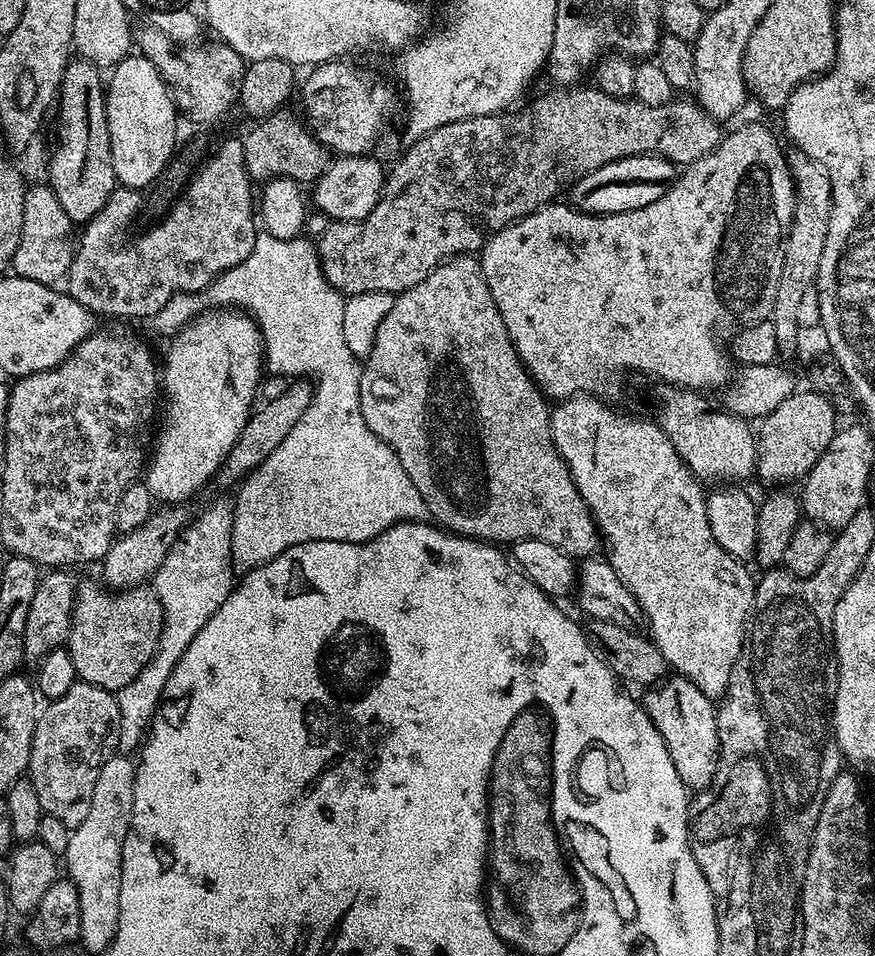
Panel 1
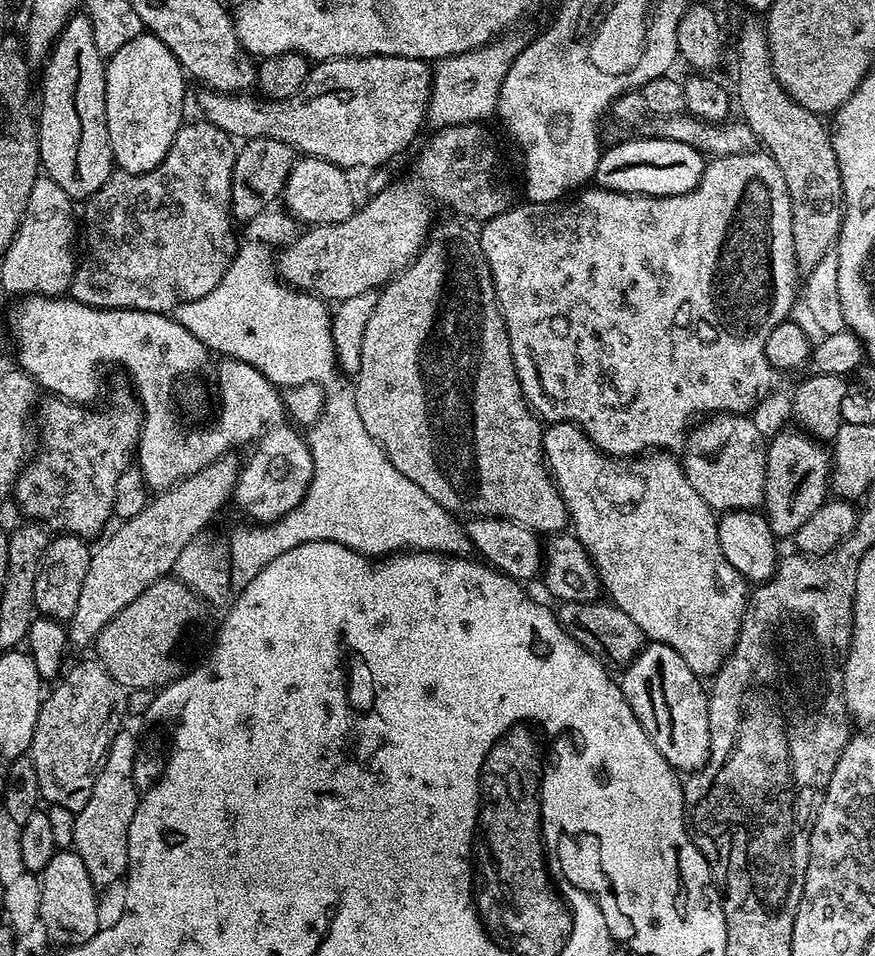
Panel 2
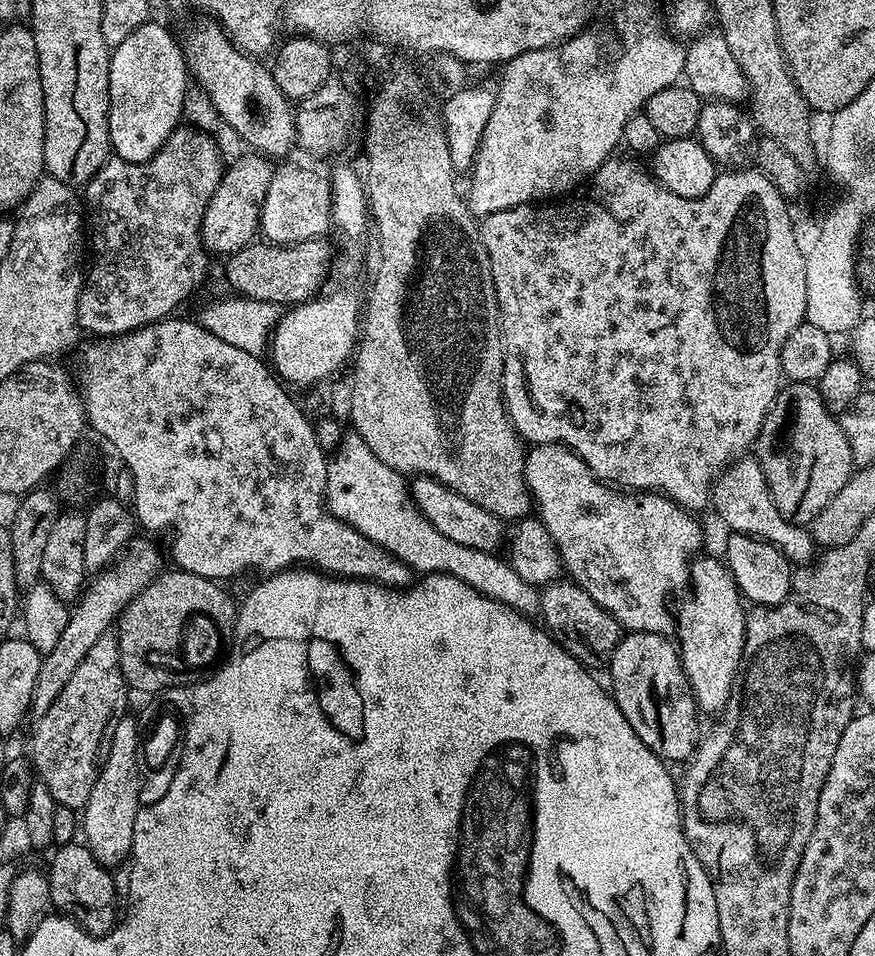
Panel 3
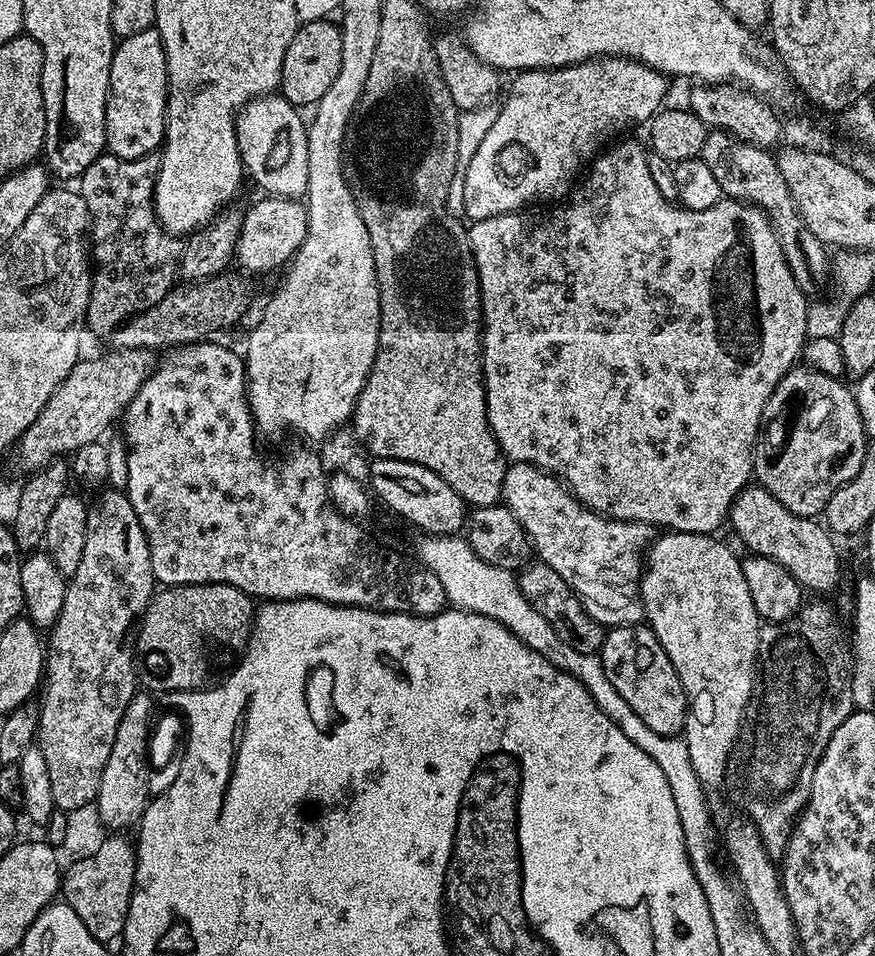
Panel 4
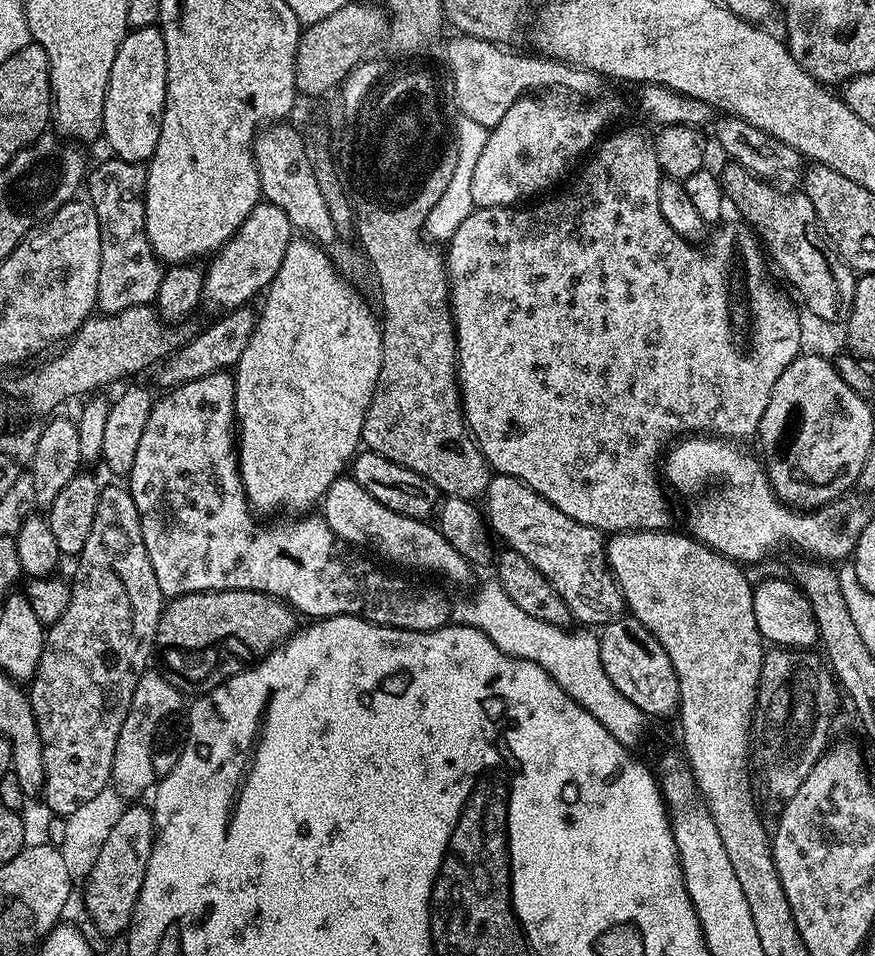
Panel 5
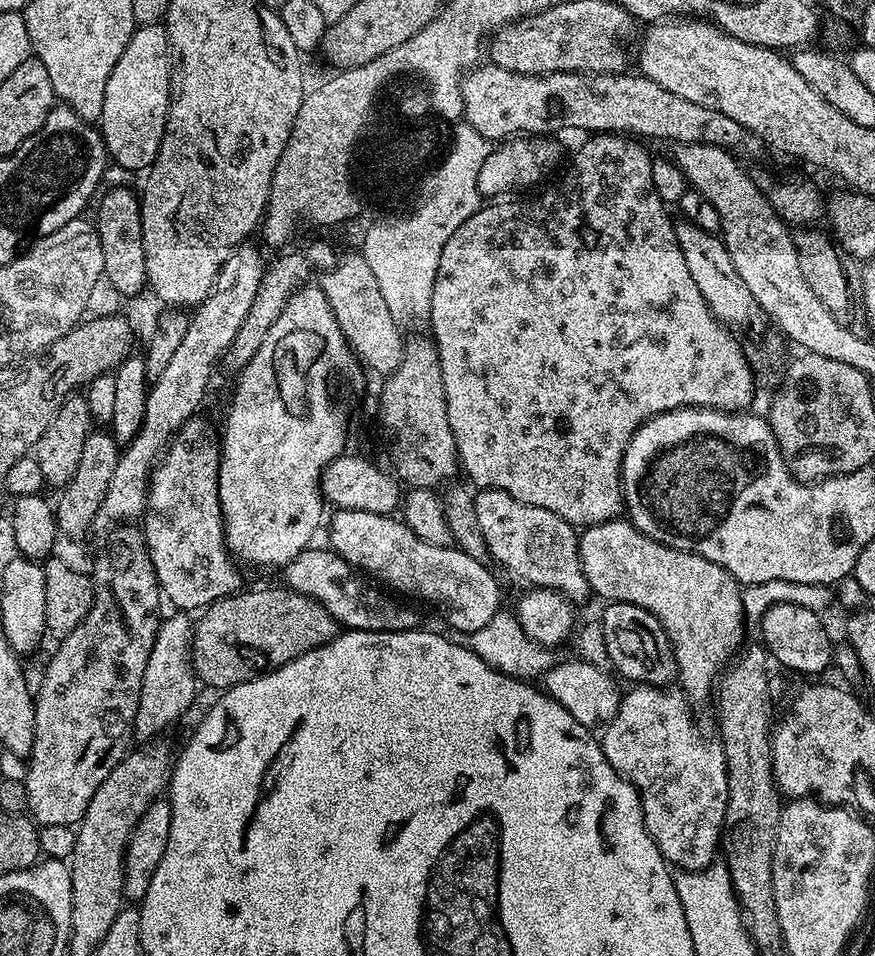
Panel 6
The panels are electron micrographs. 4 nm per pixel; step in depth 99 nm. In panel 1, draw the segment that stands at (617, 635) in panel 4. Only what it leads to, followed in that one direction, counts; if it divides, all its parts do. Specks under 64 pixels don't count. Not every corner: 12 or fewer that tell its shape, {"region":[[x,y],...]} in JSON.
{"region":[[669,675],[642,696],[690,790],[720,768],[717,705]]}

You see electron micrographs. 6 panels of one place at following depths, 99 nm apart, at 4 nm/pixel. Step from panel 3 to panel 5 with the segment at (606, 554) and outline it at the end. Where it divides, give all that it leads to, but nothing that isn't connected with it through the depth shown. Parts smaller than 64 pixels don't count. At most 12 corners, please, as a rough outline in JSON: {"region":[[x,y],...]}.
{"region":[[509,476],[486,520],[573,621],[625,611],[606,540]]}

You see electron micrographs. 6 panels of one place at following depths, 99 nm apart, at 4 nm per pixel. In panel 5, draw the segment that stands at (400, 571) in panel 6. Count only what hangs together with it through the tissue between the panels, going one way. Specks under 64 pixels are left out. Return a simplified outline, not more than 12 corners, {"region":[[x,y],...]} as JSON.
{"region":[[351,475],[322,515],[339,540],[404,568],[464,580],[468,561],[435,523],[382,506]]}

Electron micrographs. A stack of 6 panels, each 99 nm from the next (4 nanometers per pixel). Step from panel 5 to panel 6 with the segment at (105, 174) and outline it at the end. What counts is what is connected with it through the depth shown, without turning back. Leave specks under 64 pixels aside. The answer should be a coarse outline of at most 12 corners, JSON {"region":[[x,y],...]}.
{"region":[[131,187],[99,197],[94,223],[114,290],[146,284],[140,200]]}

